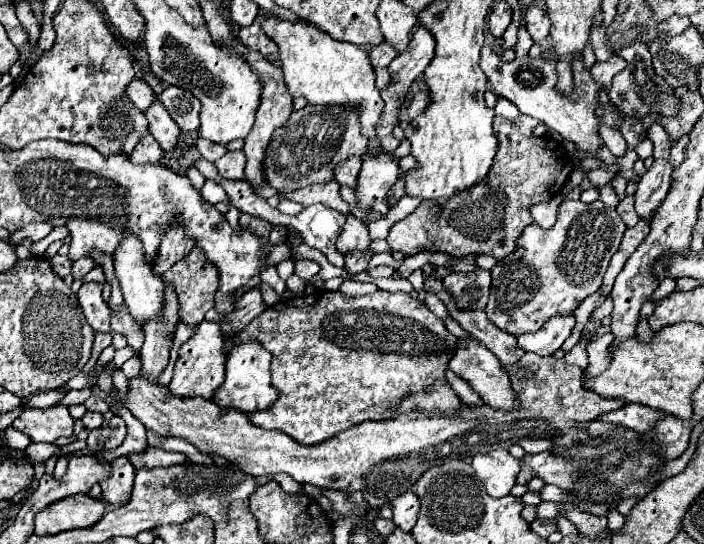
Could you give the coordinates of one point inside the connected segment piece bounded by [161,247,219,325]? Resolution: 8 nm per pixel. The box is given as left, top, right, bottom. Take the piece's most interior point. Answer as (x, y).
(195, 278)

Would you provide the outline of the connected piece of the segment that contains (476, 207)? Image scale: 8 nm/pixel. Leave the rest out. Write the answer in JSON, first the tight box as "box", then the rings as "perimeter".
{"box":[389,115,573,259],"perimeter":[[[519,115],[517,121],[495,117],[493,129],[499,145],[485,181],[461,191],[459,195],[453,195],[443,207],[421,203],[415,213],[397,221],[389,229],[389,247],[403,251],[405,255],[413,255],[421,247],[429,245],[435,245],[455,257],[483,253],[493,255],[495,259],[503,259],[509,255],[509,251],[513,251],[517,235],[529,223],[533,223],[529,207],[555,197],[573,171],[571,157],[559,141],[533,135],[533,129],[537,125],[539,119],[533,119],[529,115]]]}

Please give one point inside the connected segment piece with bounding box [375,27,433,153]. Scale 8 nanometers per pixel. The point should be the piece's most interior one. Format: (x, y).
(403, 69)

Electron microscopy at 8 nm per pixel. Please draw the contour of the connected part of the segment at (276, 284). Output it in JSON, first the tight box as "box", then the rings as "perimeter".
{"box":[260,265,286,299],"perimeter":[[[276,265],[265,266],[260,273],[261,281],[271,285],[275,289],[279,298],[282,299],[283,293],[286,290],[285,281],[283,281],[277,273]]]}

